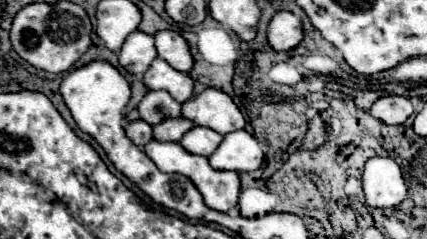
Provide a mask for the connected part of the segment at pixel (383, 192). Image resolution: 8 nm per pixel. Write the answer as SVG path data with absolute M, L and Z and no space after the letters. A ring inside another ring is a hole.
M376 156L364 168L364 196L372 208L392 208L406 198L402 170L388 156Z

